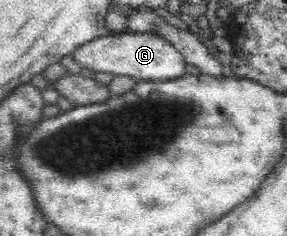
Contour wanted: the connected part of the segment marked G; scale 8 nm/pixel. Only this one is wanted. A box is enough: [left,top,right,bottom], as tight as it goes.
[72,33,186,81]

